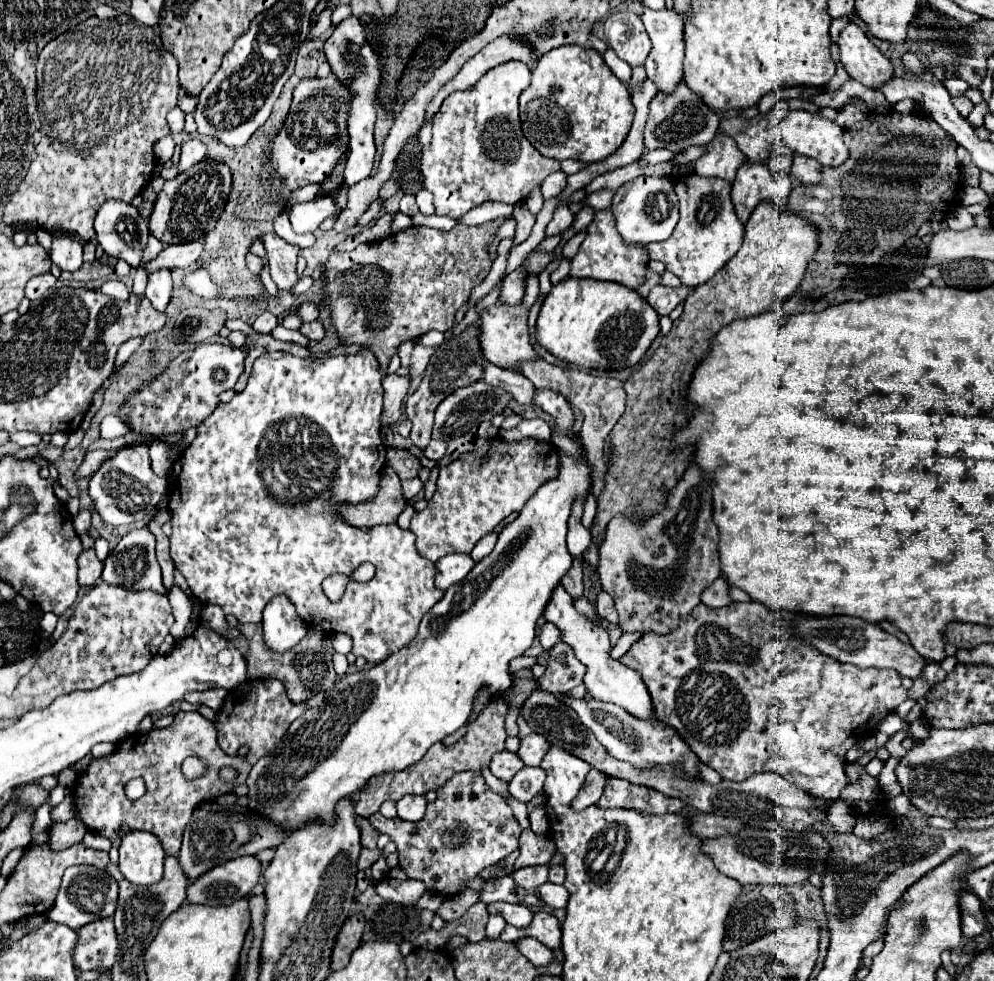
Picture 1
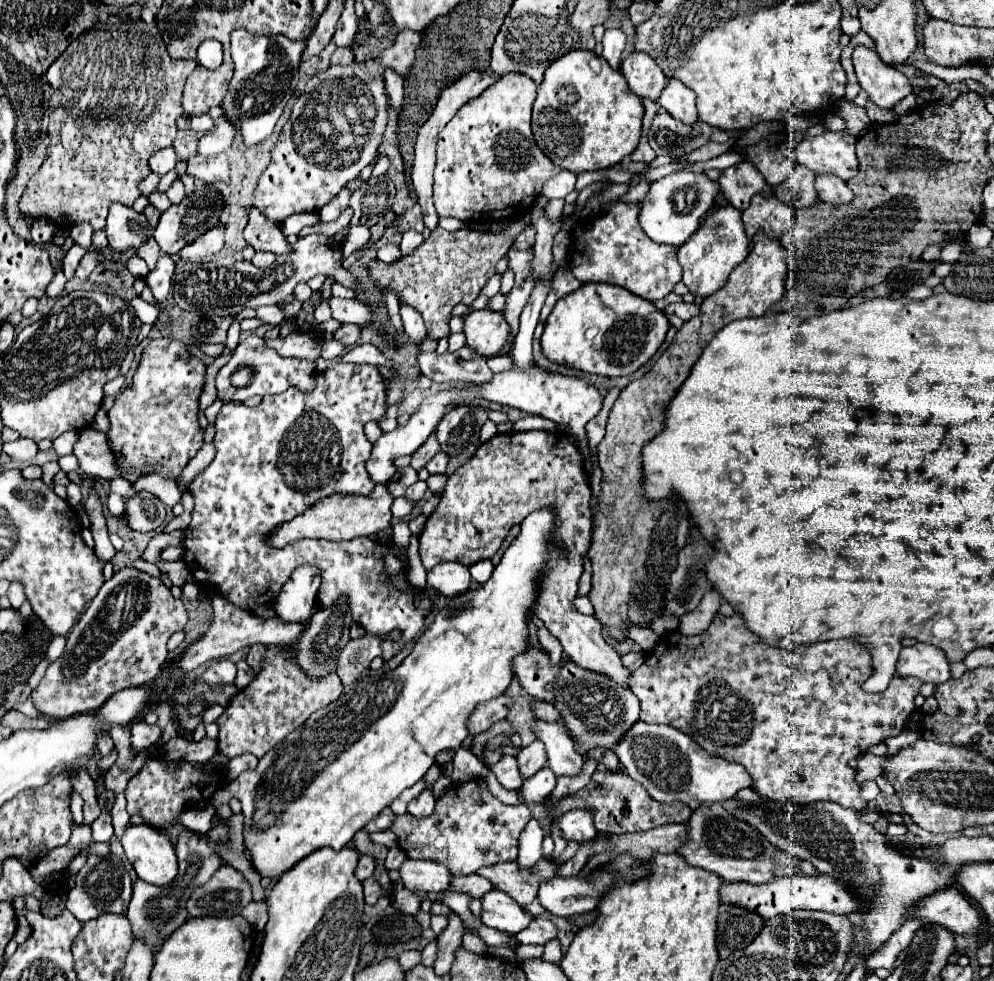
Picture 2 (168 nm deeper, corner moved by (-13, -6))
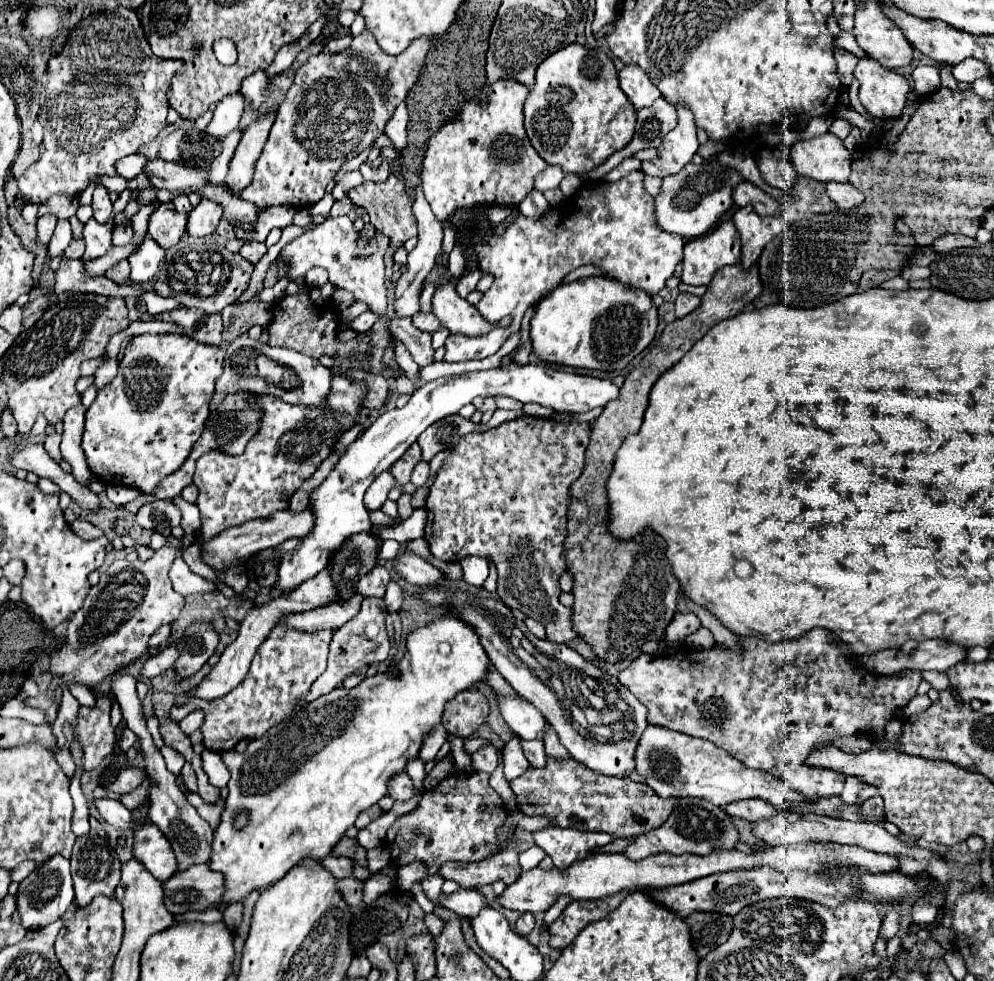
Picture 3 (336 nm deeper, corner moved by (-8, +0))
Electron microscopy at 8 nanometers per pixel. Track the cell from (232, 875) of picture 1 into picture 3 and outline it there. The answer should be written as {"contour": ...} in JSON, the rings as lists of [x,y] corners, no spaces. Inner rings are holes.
{"contour":[[[206,864],[192,866],[176,872],[164,884],[164,906],[172,914],[184,914],[188,910],[208,910],[214,902],[220,902],[224,892],[224,876],[212,872]]]}

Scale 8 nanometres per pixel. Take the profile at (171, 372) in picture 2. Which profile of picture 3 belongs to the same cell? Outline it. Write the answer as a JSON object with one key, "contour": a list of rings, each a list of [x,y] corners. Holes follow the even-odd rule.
{"contour":[[[140,334],[140,336],[134,336],[124,352],[122,352],[122,360],[118,364],[118,374],[116,378],[106,384],[104,388],[98,390],[98,396],[96,400],[90,404],[90,408],[86,410],[86,426],[84,426],[84,434],[82,434],[82,450],[86,452],[86,464],[88,468],[92,470],[92,474],[104,482],[106,486],[130,486],[130,488],[136,488],[140,492],[154,492],[154,488],[158,486],[158,482],[168,476],[170,472],[178,470],[186,456],[190,454],[190,448],[194,444],[194,440],[198,440],[198,432],[202,432],[204,428],[204,422],[210,414],[208,406],[210,406],[210,400],[214,396],[214,384],[216,384],[216,378],[222,374],[222,366],[224,366],[224,350],[218,348],[218,346],[210,346],[210,344],[202,344],[198,340],[192,340],[188,338],[186,334]]]}

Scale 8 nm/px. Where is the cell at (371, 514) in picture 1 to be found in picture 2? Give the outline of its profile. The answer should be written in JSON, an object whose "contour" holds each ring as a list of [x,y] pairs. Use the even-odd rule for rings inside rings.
{"contour":[[[377,484],[369,496],[355,496],[355,494],[333,494],[329,498],[319,500],[301,516],[285,522],[275,534],[271,536],[271,546],[285,546],[287,542],[295,542],[301,538],[327,538],[327,540],[351,540],[355,536],[371,536],[391,526],[393,496],[387,484]]]}

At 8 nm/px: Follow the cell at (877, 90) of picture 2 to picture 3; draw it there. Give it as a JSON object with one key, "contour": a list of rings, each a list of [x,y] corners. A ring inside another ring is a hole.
{"contour":[[[866,58],[858,60],[854,76],[860,82],[860,102],[870,116],[880,120],[900,118],[910,92],[910,84],[904,76]]]}

